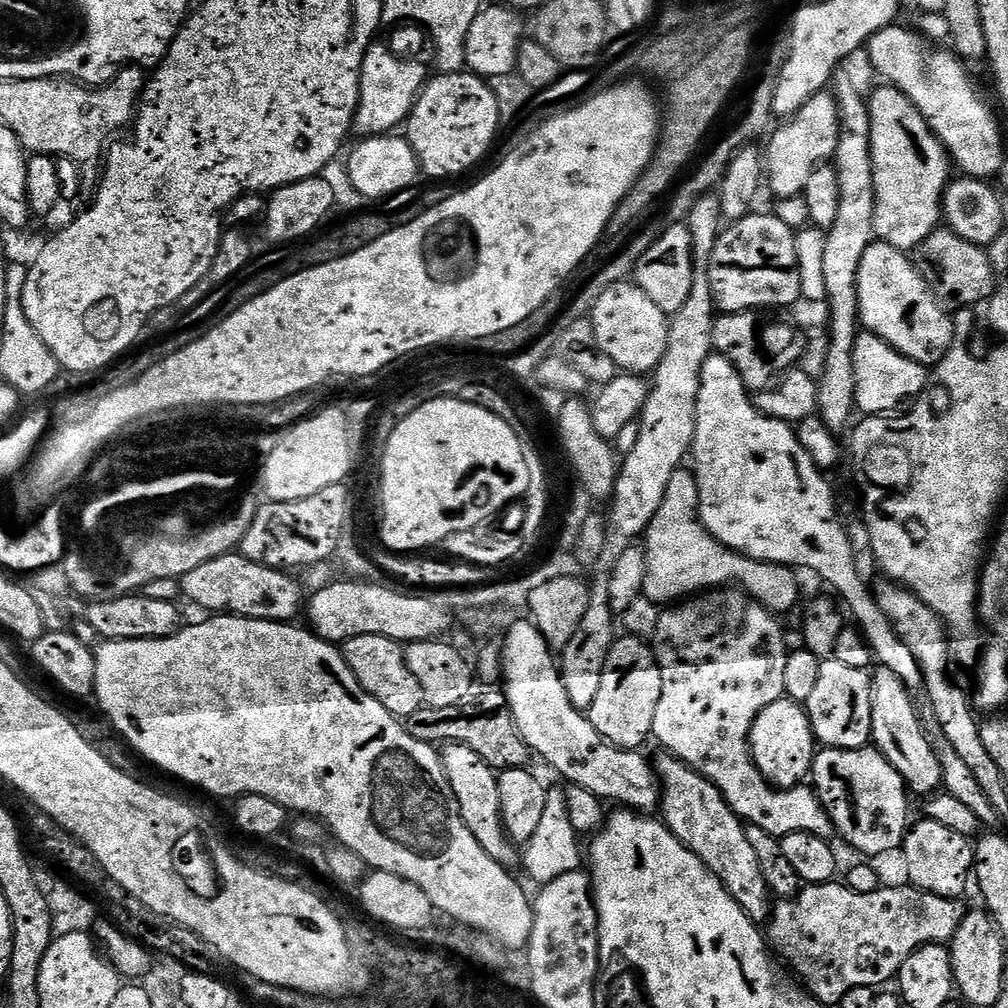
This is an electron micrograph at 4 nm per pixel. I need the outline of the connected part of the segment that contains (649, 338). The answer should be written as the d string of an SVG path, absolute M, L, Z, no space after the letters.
M635 282L612 285L598 299L590 315L598 346L614 358L624 374L652 374L662 362L668 345L669 317L664 314Z

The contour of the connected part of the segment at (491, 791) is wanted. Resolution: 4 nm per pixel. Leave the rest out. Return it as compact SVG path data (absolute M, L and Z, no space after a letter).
M446 744L442 748L442 759L446 778L454 790L454 798L458 802L458 810L474 838L478 838L478 846L494 858L506 869L515 869L518 864L517 845L508 837L508 832L504 828L504 819L500 813L500 781L497 769L489 766L482 757L474 754L470 746L461 744Z

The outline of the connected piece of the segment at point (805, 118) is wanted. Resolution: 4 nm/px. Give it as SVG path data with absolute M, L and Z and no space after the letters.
M825 90L807 100L795 116L781 124L784 125L771 133L768 156L766 152L766 188L787 202L803 193L810 174L835 157L840 137L840 107L836 105L835 95Z

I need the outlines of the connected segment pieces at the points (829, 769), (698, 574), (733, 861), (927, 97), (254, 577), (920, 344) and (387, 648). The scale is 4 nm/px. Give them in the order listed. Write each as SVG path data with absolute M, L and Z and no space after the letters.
M875 746L842 750L841 748L821 747L812 762L810 773L811 783L814 785L816 797L822 802L826 814L832 820L835 835L841 836L852 848L861 852L861 857L884 856L901 847L904 835L908 833L910 819L908 820L908 799L910 793L904 785L902 774L890 766L890 762Z
M692 470L675 472L670 478L666 498L662 498L662 506L658 506L642 537L642 547L646 558L643 597L659 606L672 606L709 590L743 585L740 583L748 576L748 557L727 548L704 529L700 521L698 482Z
M660 754L657 760L654 760L656 769L656 778L660 782L660 808L663 823L680 841L685 844L690 851L698 854L698 858L702 858L704 865L711 870L722 882L722 886L726 886L726 890L730 894L730 898L734 898L734 902L738 902L738 906L742 906L742 910L746 910L746 914L757 926L763 925L770 915L770 893L766 886L766 878L762 878L762 866L758 866L758 857L754 854L754 850L750 847L750 841L746 839L746 825L740 817L735 816L732 807L729 806L722 794L713 784L707 780L702 774L698 774L686 762L682 762L677 756L671 754Z
M900 27L883 28L868 39L866 53L868 52L869 58L872 59L877 74L885 76L888 79L885 81L891 87L898 89L906 98L910 98L912 105L923 114L925 122L931 126L940 143L944 145L955 167L957 164L964 171L961 173L965 177L992 178L988 176L998 175L1000 167L1004 164L1004 140L1000 137L1000 124L996 121L997 113L993 105L991 103L988 105L983 94L976 89L976 84L968 73L969 65L951 51L931 52L910 29Z
M239 551L212 557L179 579L183 599L205 608L208 614L231 614L251 620L269 620L275 624L295 621L306 604L306 592L300 589L295 575L278 568L267 568L247 560Z
M873 242L866 250L866 254L862 254L862 266L858 266L858 310L859 323L863 331L882 337L891 348L925 366L935 366L956 341L956 325L953 317L948 317L951 315L936 299L930 286L913 264L911 255L883 242Z
M362 634L358 638L344 641L342 655L354 678L358 678L362 690L382 702L382 706L386 706L386 710L390 710L390 714L397 720L407 721L410 714L425 707L422 688L410 674L410 668L406 666L404 648L397 641L382 638L378 634Z

